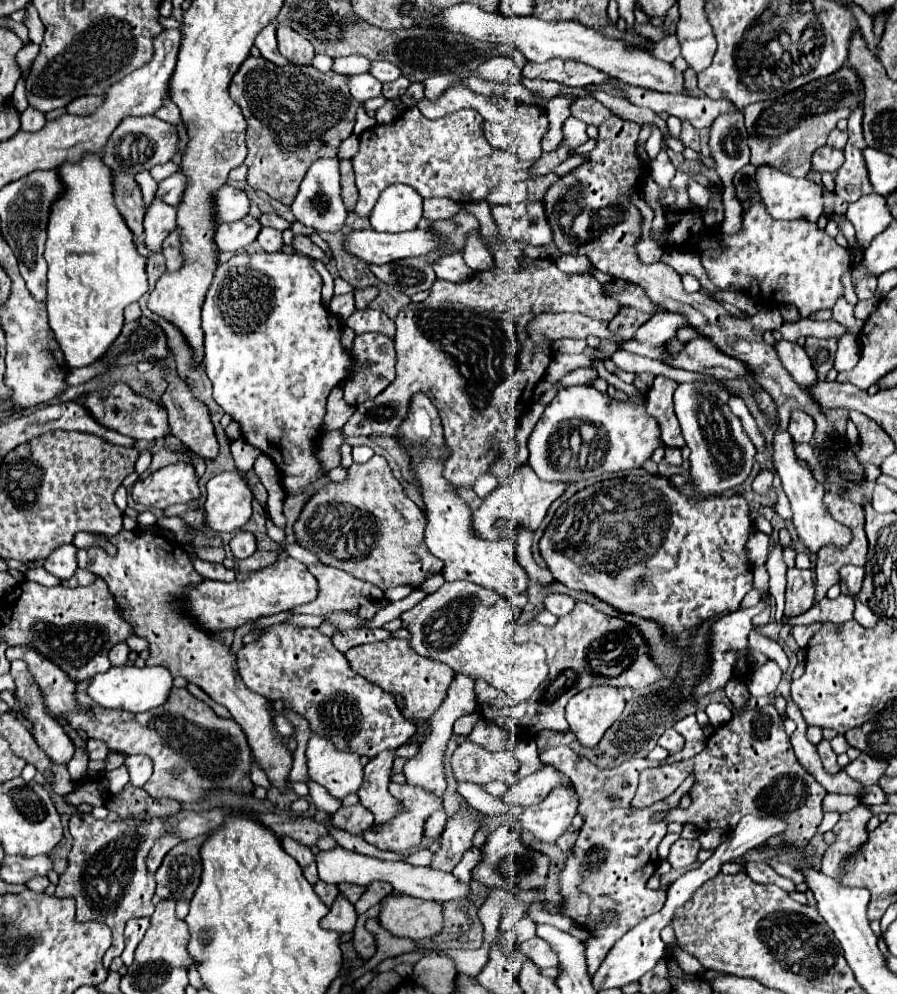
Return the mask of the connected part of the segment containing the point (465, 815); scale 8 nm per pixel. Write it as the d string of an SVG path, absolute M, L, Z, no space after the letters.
M473 808L457 810L455 816L447 820L445 832L441 836L441 848L433 854L429 868L453 872L453 868L463 858L463 852L467 848L471 848L473 834L481 826L483 818L485 818L485 814L479 810L473 810Z

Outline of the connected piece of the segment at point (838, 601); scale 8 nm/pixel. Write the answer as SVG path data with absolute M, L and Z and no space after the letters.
M839 596L835 600L829 600L829 598L823 598L821 602L817 602L811 610L807 610L805 614L799 614L799 616L793 616L793 618L787 618L783 616L777 624L779 628L789 624L789 626L809 626L813 622L833 622L833 624L843 624L843 622L849 622L853 620L853 610L855 610L855 602L851 596Z

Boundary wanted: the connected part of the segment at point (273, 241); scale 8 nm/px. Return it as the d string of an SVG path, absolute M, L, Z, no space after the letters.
M263 228L257 242L261 244L263 250L267 252L279 252L283 248L283 238L281 238L281 232L277 230L271 230L271 228Z

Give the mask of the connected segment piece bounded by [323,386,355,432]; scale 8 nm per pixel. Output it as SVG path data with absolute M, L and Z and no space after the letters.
M337 386L327 400L327 418L323 422L323 432L331 432L331 430L341 428L351 418L353 412L355 412L355 406L349 406L343 400L341 386Z

